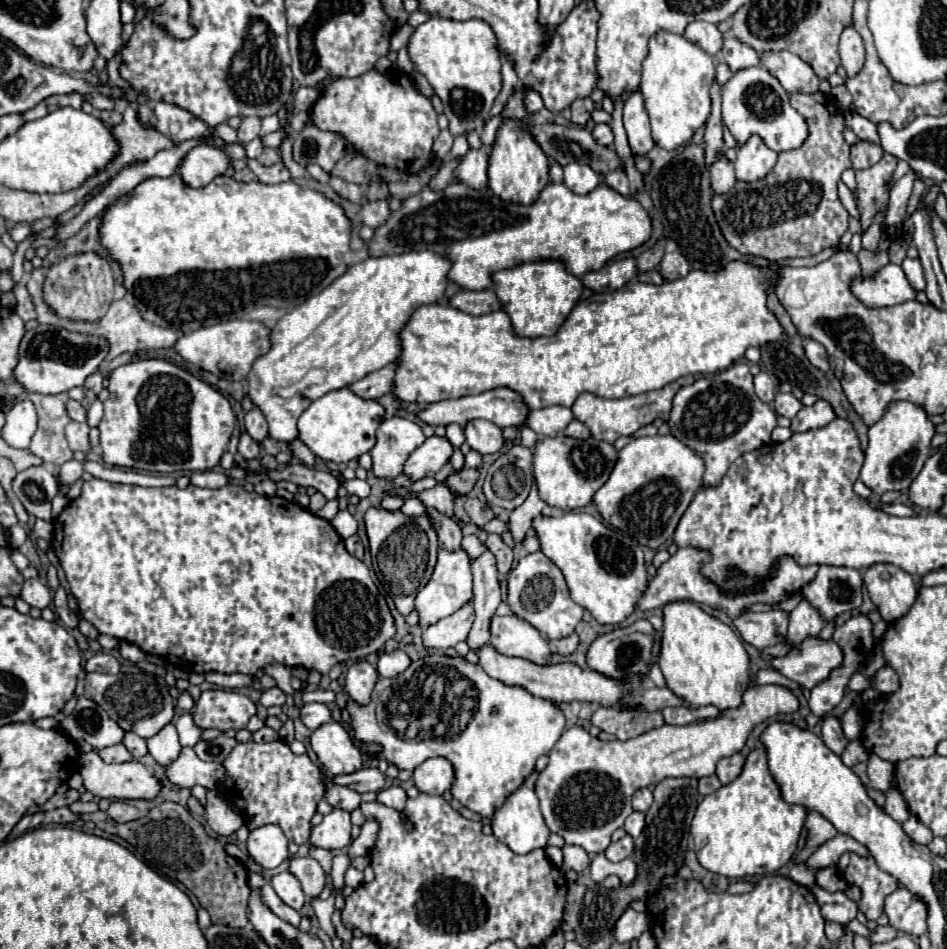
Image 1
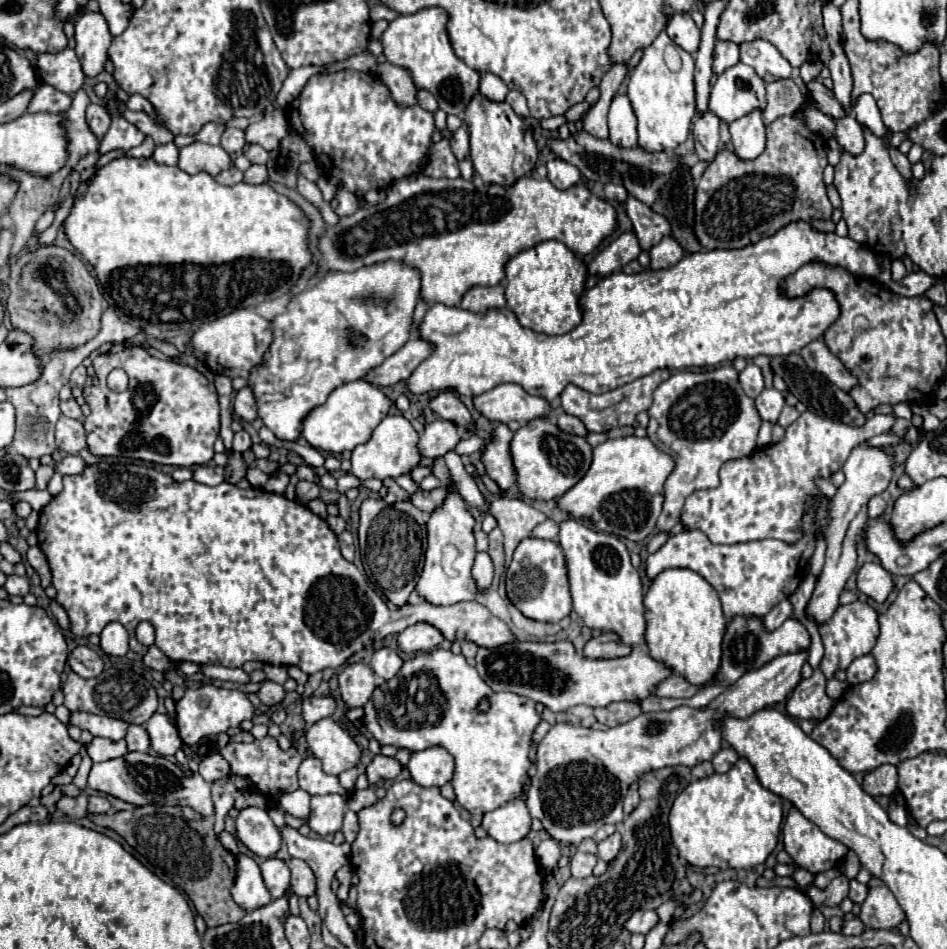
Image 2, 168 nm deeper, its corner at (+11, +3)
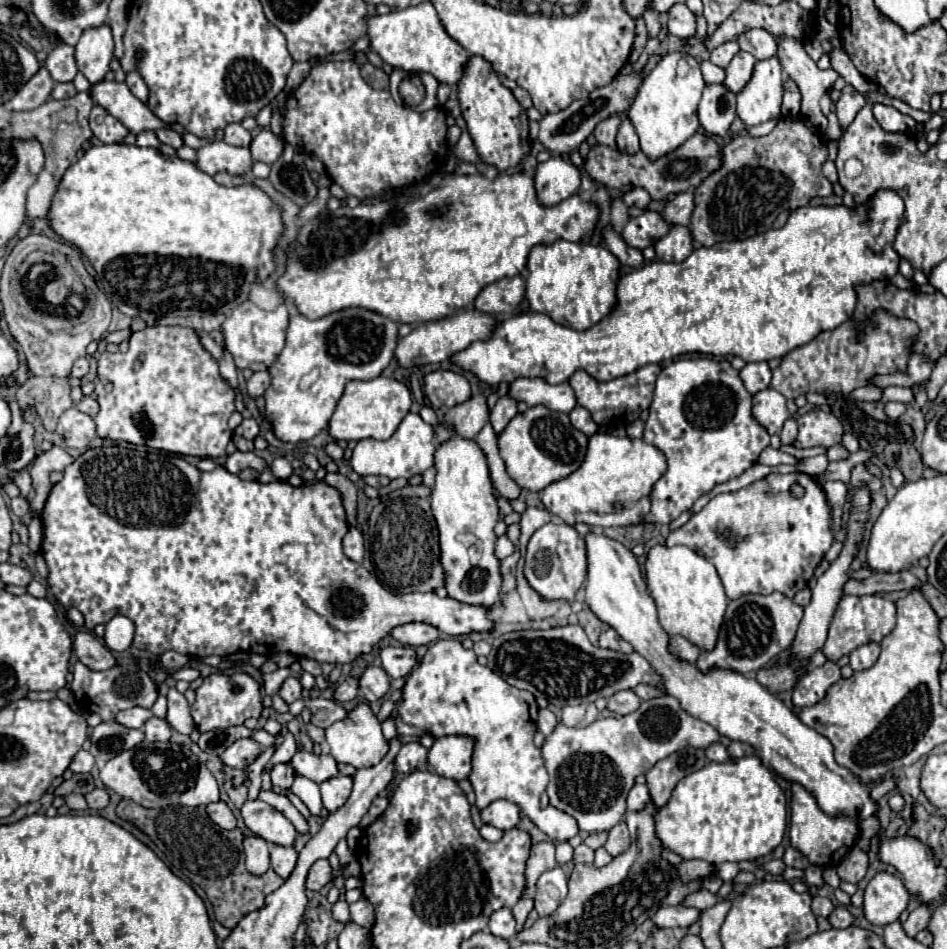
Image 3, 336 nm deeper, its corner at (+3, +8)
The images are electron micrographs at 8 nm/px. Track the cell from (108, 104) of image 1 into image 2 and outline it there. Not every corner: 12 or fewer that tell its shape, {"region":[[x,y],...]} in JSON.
{"region":[[114,116],[100,154],[130,150],[144,142],[144,132]]}

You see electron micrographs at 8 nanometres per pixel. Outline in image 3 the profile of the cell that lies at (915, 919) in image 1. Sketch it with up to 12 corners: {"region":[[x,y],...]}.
{"region":[[878,873],[864,891],[872,925],[898,921],[910,893],[900,877]]}

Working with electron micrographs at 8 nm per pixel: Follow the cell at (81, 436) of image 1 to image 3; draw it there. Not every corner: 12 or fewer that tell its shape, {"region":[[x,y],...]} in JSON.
{"region":[[72,407],[56,433],[68,447],[86,449],[96,437],[90,415]]}

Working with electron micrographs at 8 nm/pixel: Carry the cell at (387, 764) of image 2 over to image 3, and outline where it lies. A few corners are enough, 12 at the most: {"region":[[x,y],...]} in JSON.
{"region":[[420,743],[402,745],[396,771],[406,775],[426,765]]}

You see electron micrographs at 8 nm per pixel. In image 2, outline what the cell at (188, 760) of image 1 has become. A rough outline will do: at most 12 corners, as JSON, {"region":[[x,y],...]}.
{"region":[[222,754],[200,762],[198,772],[206,782],[230,774]]}

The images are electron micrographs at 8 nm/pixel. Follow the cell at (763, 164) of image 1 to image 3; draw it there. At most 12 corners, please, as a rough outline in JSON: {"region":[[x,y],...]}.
{"region":[[778,59],[756,61],[738,95],[738,117],[758,125],[780,115]]}

